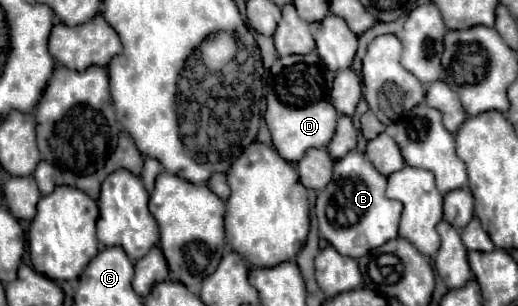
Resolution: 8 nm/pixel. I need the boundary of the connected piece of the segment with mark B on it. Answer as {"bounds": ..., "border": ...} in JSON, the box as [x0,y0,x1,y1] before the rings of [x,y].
{"bounds":[316,149,402,259],"border":[[[358,149],[346,153],[346,157],[334,163],[332,181],[316,197],[316,217],[320,235],[340,253],[354,259],[366,255],[370,249],[398,237],[398,219],[402,203],[386,199],[386,177],[374,169]]]}

